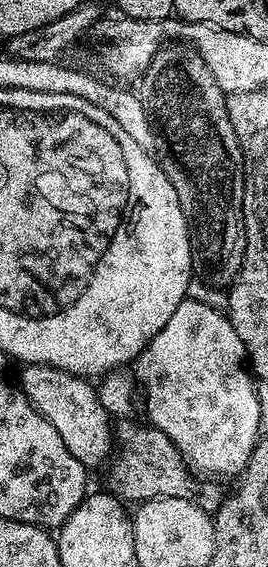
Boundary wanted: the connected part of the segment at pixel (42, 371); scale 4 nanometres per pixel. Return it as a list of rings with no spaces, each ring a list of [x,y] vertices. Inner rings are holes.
[[[24,365],[20,370],[23,371],[20,372],[19,378],[17,374],[17,382],[24,396],[33,404],[33,408],[39,411],[41,417],[49,420],[53,428],[57,428],[57,436],[61,436],[61,440],[65,440],[65,448],[69,452],[73,452],[73,456],[77,456],[77,460],[81,460],[88,468],[99,466],[104,461],[103,466],[113,450],[113,418],[101,404],[98,389],[92,383],[90,386],[87,383],[90,381],[86,377],[70,374],[52,366]]]

